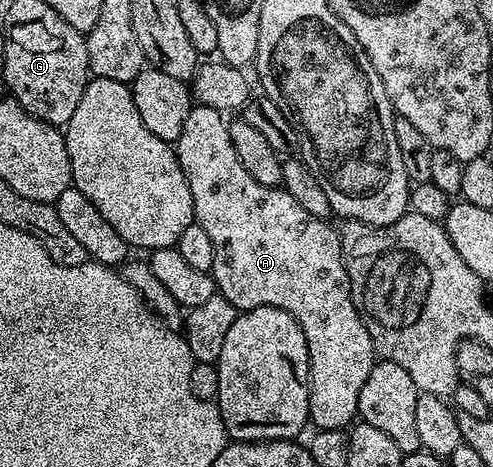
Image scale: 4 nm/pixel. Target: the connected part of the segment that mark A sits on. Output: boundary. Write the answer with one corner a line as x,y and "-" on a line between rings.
194,104
183,132
175,143
177,159
191,188
193,216
215,244
215,264
211,271
214,287
238,312
260,306
283,308
303,328
309,353
309,420
317,430
345,430
358,417
357,405
363,383
375,364
373,338
366,320
353,303
348,273
345,271
341,236
324,218
311,216
281,186
259,184
251,172
239,164
235,144
231,144
229,122
222,111

